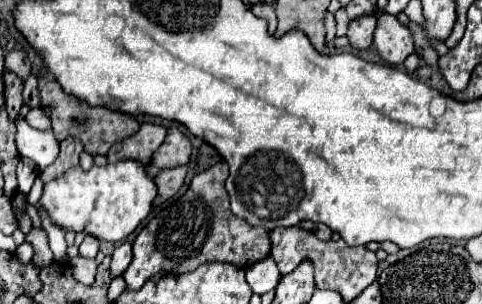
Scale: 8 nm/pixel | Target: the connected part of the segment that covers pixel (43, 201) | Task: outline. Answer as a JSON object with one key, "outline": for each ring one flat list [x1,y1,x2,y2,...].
{"outline":[[119,161,105,167,93,165,89,171,83,171,79,165,71,167,57,179,45,183,39,205,47,211,51,223,63,231,85,233,95,239,119,243,149,215,155,195,157,187,141,163]]}

